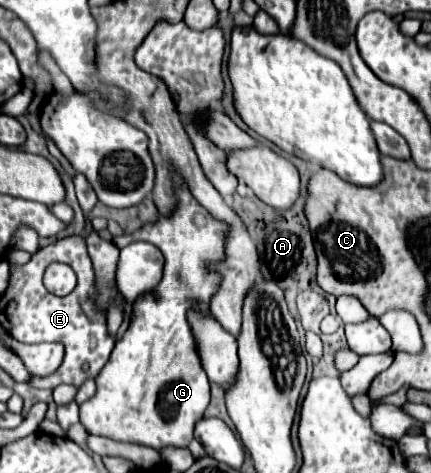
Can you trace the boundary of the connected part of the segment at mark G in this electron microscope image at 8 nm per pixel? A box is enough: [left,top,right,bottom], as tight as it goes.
[80,173,230,449]

